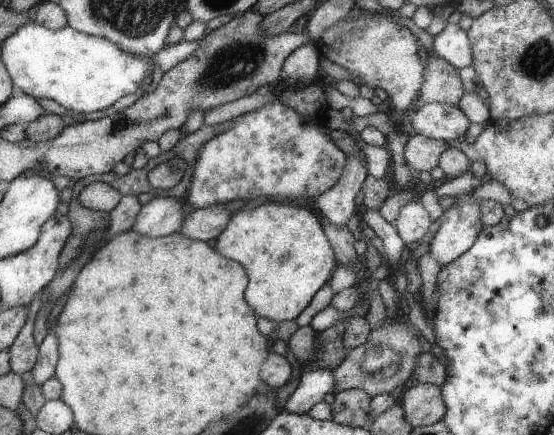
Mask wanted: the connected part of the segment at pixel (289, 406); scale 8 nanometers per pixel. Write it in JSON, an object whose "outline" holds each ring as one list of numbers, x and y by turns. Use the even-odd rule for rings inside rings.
{"outline":[[329,370,302,372,295,390,288,396,284,410,291,414,305,414,315,403,322,400,335,386]]}

